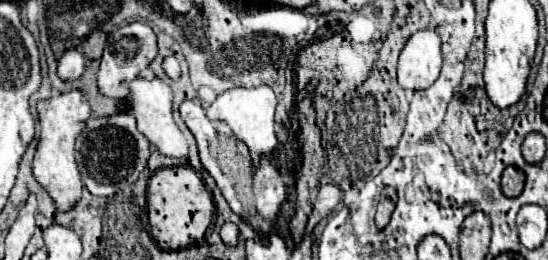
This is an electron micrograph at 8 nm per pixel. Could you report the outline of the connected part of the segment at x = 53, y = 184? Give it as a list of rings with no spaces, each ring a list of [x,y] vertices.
[[[81,91],[61,93],[57,97],[45,99],[37,103],[41,137],[33,159],[33,175],[47,189],[51,199],[55,201],[57,211],[69,211],[81,199],[81,177],[75,163],[75,139],[83,129],[83,123],[91,117],[91,109]]]

